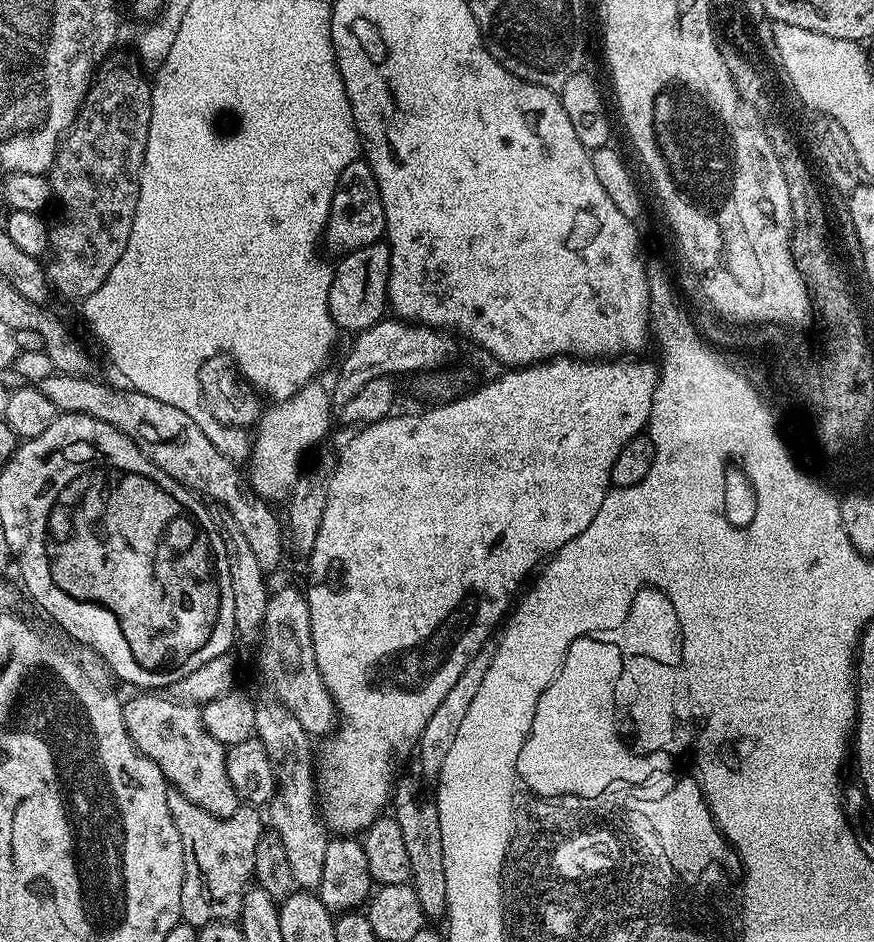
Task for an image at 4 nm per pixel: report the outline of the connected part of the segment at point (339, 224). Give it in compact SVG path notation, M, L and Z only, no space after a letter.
M357 158L352 160L350 166L346 166L346 170L342 170L340 175L340 182L332 196L332 205L328 211L328 221L324 223L323 247L328 247L332 252L347 254L371 244L381 243L385 236L380 188L367 159Z

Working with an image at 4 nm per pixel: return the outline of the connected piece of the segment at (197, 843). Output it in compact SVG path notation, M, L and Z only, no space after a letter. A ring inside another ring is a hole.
M241 806L233 816L205 815L204 828L184 840L184 881L182 882L183 923L203 926L232 922L240 915L244 893L253 883L255 851L266 832L262 812L256 806Z

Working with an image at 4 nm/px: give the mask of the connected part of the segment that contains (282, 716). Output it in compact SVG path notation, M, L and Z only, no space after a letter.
M273 698L256 704L255 735L268 752L268 759L272 761L276 775L276 792L266 805L267 823L285 848L295 883L301 889L316 890L322 878L322 865L330 836L318 815L316 796L312 793L314 760L308 757L308 751L312 748L308 741L311 740L310 733L289 708L279 699Z

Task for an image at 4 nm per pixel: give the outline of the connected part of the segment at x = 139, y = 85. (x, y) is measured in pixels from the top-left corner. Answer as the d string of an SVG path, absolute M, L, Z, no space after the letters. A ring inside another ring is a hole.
M112 64L97 71L68 131L56 147L56 157L48 167L46 179L55 203L60 203L60 221L48 229L46 273L49 285L68 300L83 302L102 286L114 264L126 250L134 226L136 203L140 193L140 172L144 166L146 138L150 130L152 85L142 80L132 68Z

